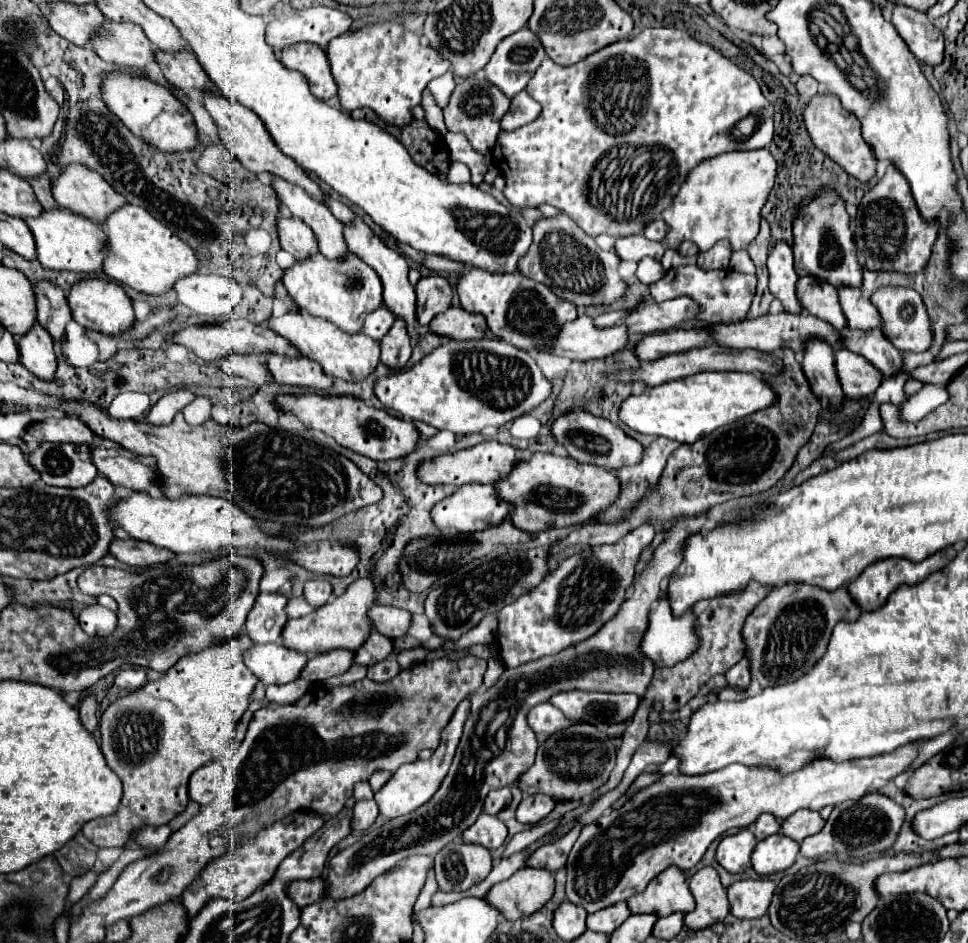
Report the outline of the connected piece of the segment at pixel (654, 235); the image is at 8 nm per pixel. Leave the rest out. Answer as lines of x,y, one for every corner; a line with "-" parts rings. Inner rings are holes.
653,220
643,228
643,236
649,240
663,240
665,234
667,234
667,228
665,228
663,220

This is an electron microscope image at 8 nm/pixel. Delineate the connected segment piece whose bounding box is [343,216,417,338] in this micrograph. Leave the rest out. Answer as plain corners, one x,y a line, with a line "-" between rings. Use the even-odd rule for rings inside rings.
357,216
351,224
343,224
343,234
345,234
347,248
349,248
351,252
355,252
357,256
361,256
361,258
363,258
371,268
375,268
375,272
381,276
381,282
383,282
383,300
385,300
387,308
389,308
393,314
401,316
401,318
407,322
407,326
409,326
409,336
415,338
415,336
417,336
417,332
415,332
415,328
413,328
413,324
415,324
415,288
413,288
413,286
409,284
409,280
407,280
407,270
409,270
407,260
405,260
399,252
387,248
387,246
381,242
381,238
379,238
359,216

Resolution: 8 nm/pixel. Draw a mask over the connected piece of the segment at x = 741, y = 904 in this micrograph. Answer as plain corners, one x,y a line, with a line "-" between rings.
767,878
739,880
727,888
731,914
737,918
761,918
773,898
775,882

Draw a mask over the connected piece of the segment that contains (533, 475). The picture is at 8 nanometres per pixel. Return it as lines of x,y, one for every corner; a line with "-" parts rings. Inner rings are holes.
535,452
529,460
517,462
513,470
493,486
501,500
513,504
513,512
509,514
513,526
529,534
549,528
585,526
593,522
593,518
609,504
613,504
615,496
619,496
619,482
613,472
543,452

